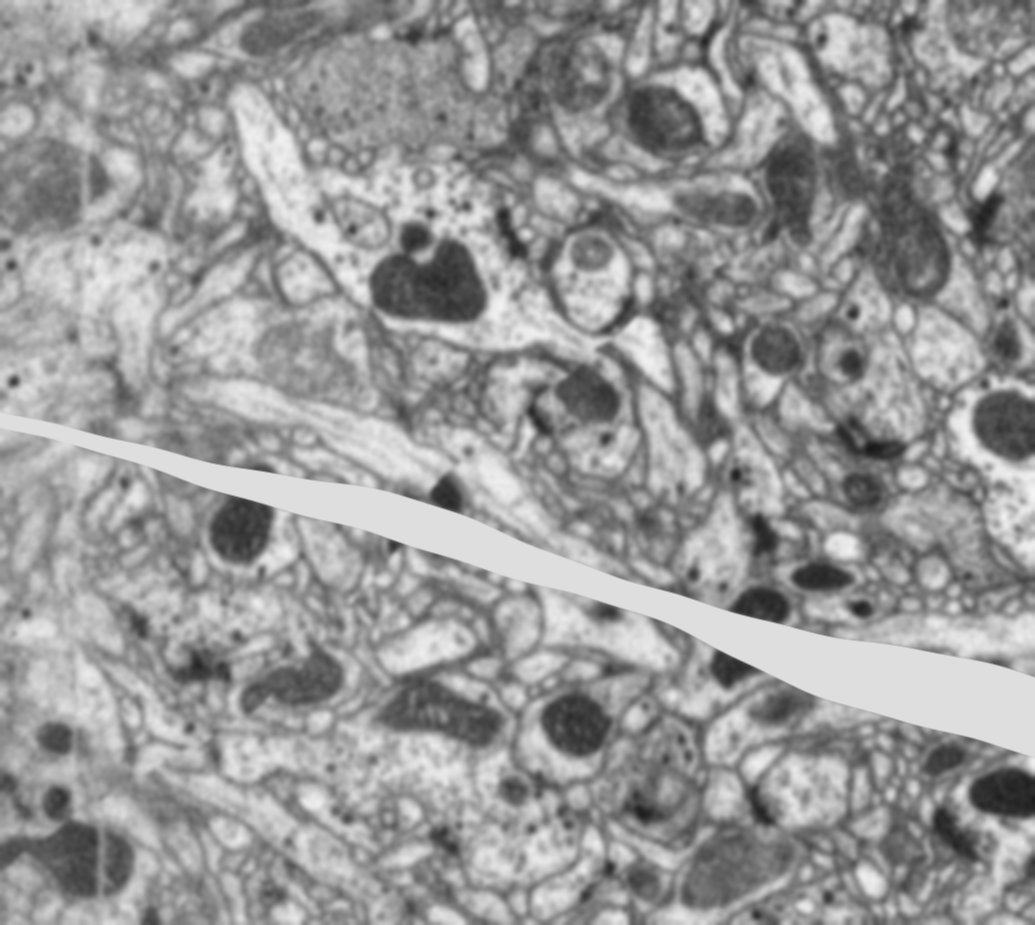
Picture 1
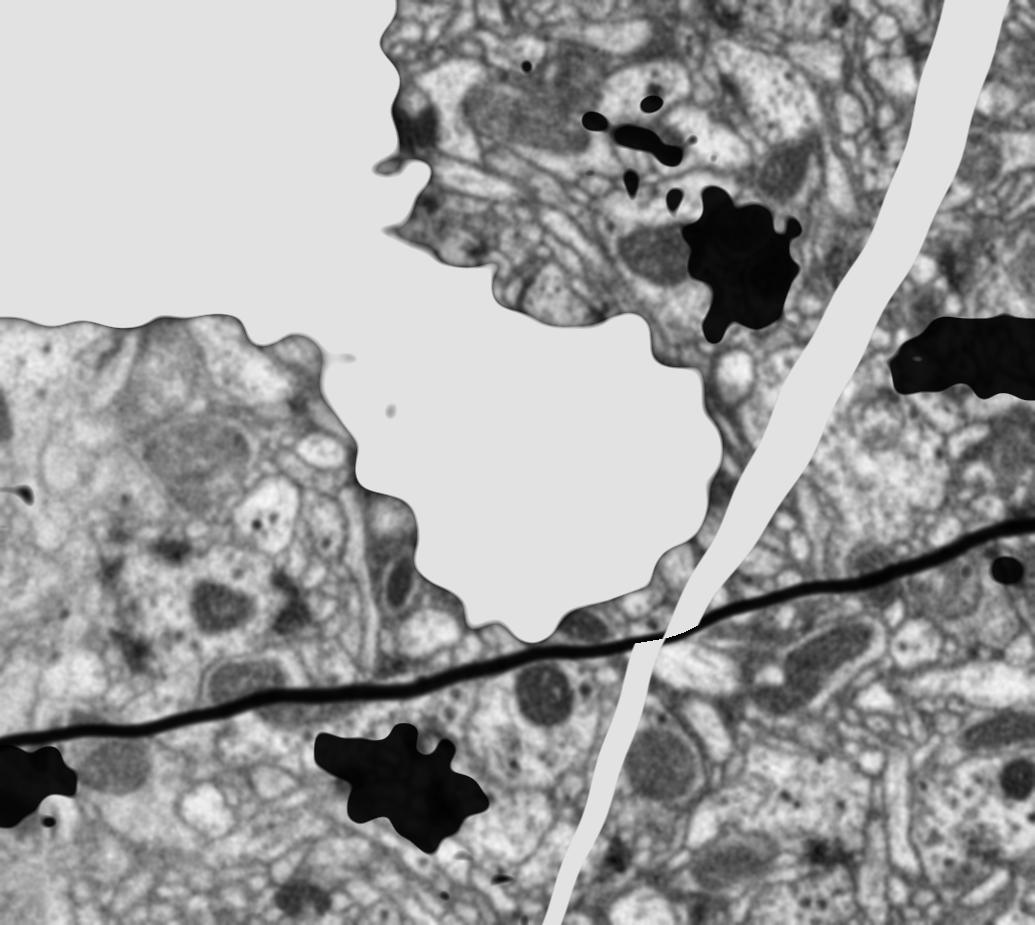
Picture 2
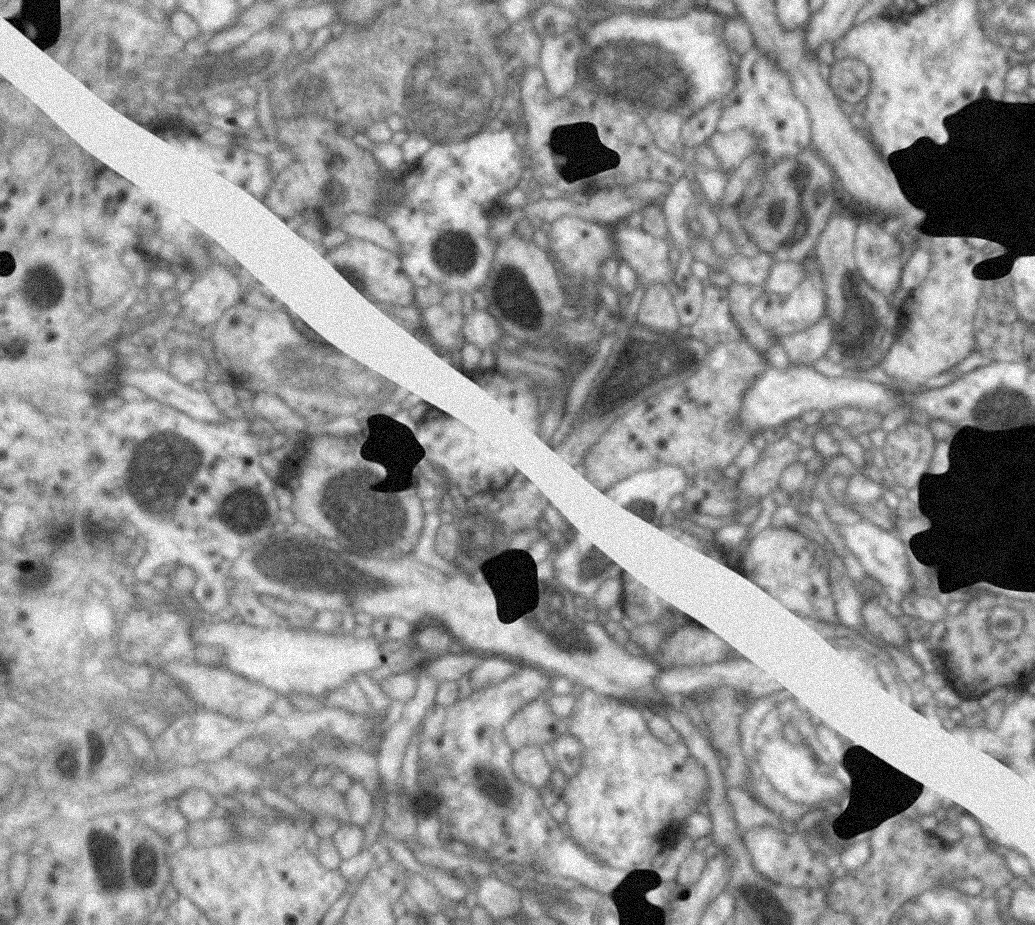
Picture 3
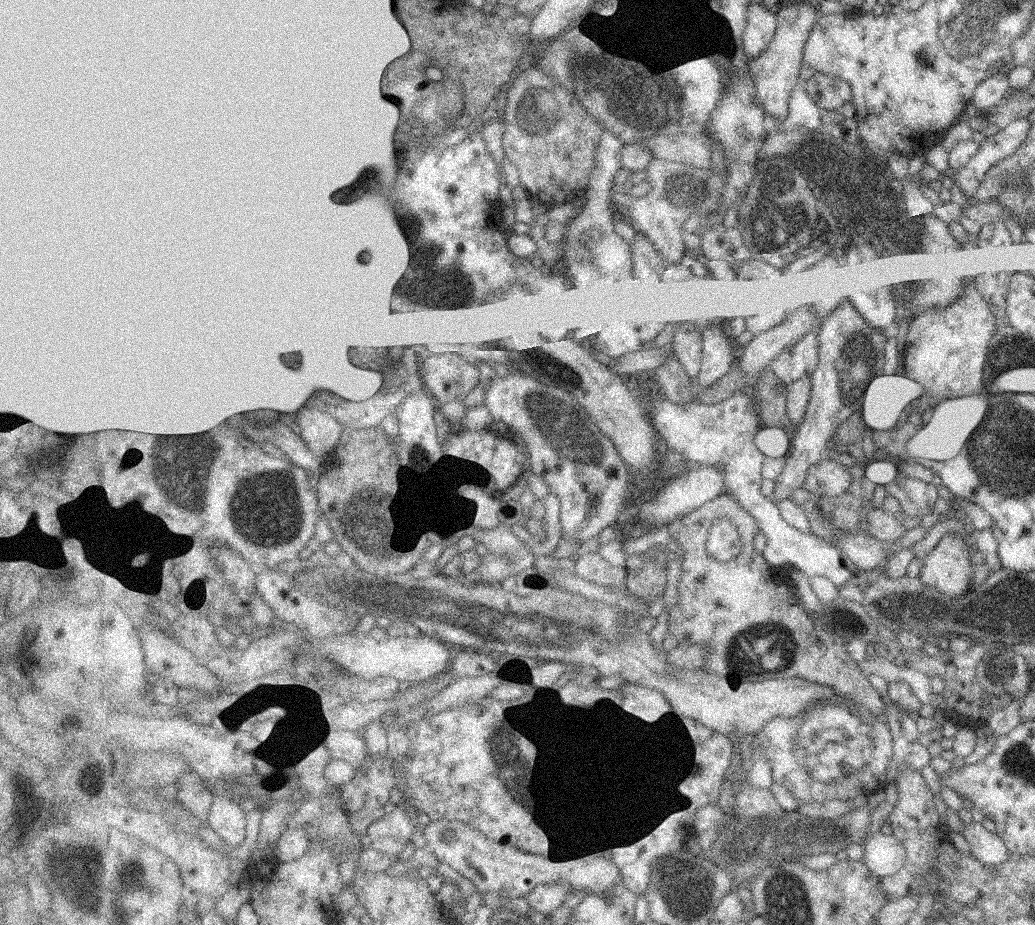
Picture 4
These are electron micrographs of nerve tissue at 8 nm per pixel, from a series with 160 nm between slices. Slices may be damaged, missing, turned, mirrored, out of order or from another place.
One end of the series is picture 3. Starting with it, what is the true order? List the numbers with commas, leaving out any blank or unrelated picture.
3, 4, 1, 2

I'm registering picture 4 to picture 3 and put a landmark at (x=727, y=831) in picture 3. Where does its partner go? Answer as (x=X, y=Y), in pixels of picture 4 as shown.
(x=757, y=819)

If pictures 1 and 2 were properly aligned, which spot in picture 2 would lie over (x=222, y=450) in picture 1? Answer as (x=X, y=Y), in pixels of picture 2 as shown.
(x=219, y=451)

